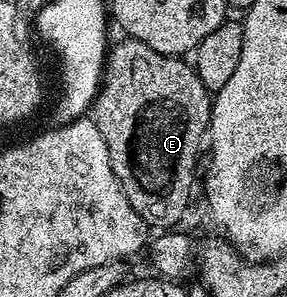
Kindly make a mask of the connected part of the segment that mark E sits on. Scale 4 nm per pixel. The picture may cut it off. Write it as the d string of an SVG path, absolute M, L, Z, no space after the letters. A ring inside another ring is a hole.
M123 38L120 44L112 43L106 55L106 64L103 67L102 84L95 96L95 101L89 109L90 119L94 120L97 130L101 130L101 138L105 138L105 146L109 150L109 162L113 166L113 174L119 179L123 193L129 198L133 210L144 222L155 230L171 230L175 223L187 212L191 204L191 187L195 184L195 167L199 164L199 147L204 147L205 137L211 126L211 102L213 96L201 82L198 72L186 59L166 56L149 46L145 42L137 42L130 38Z

